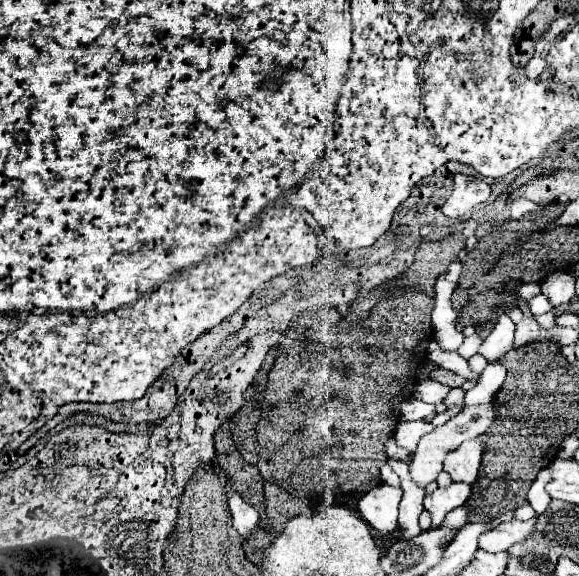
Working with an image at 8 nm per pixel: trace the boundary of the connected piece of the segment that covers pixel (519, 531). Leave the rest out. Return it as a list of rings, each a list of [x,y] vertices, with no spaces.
[[[535,519],[529,521],[507,521],[497,525],[495,529],[483,533],[479,537],[479,547],[487,553],[499,553],[499,551],[507,551],[507,547],[511,547],[517,541],[523,541],[527,535],[531,535],[535,527]]]

